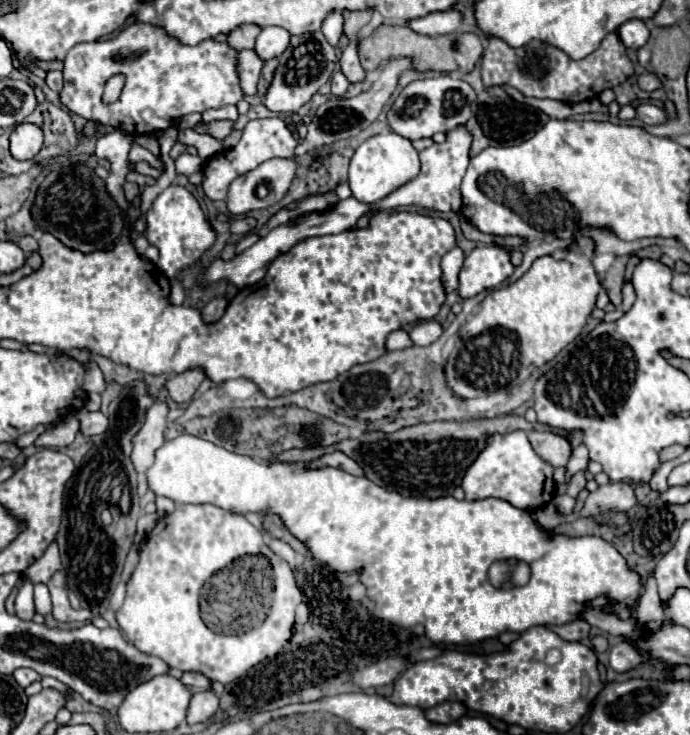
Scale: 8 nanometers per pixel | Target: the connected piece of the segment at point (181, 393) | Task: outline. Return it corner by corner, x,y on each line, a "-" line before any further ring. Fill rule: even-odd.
189,370
189,372
183,372
183,374
169,378
165,382
165,388
167,388
171,400
175,400
177,404
185,404
193,398
193,394
197,392
203,378
205,376
203,376
201,370

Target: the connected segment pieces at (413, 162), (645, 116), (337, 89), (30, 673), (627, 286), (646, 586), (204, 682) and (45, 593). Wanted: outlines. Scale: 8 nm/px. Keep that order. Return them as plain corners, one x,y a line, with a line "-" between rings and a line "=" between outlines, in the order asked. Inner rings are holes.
395,132
391,134
377,134
365,140
353,154
349,164
349,178
351,178
351,192
359,202
375,204
395,192
397,188
405,186
407,182
415,180
419,174
419,154
411,146
411,142
=
641,104
637,106
637,118
641,118
645,124
665,124
667,122
667,114
651,104
=
341,70
335,72
333,78
331,78
331,94
335,94
335,96
343,96
347,88
349,88
349,80
345,78
345,74
343,74
=
19,668
19,670
15,670
15,672
13,672
13,678
17,680
17,684
19,684
21,688
29,686
29,684
35,682
35,680
41,680
41,676
39,676
35,670
31,670
31,668
=
625,280
625,284
623,284
623,306
621,306
621,310
627,312
633,306
633,302
635,302
635,288
633,288
631,280
=
651,572
643,582
643,594
637,606
637,618
645,624
645,628
657,628
661,624
661,618
665,616
661,608
661,600
657,596
657,582
655,574
=
183,672
183,676
181,676
179,680
181,680
185,686
191,686
191,688
201,688
201,690
209,688
209,684
211,684
211,680
209,680
207,676
199,674
199,672
=
35,584
35,610
43,616
51,612
51,596
45,584

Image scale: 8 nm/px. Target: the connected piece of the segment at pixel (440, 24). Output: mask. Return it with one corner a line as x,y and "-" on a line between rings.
447,10
447,12
431,12
423,18
415,18
409,20
407,26
417,32
417,34
425,34
425,36
439,36
439,34
453,34
461,24
461,14
455,10

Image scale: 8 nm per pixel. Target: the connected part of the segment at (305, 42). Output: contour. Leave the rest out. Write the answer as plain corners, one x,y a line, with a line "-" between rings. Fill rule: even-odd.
321,32
291,36
291,46
279,58
279,66
275,70
273,82
267,90
267,96
265,96
263,104
271,112
277,112
277,114
297,112
331,78
331,74
335,70
335,64
337,64
335,48
325,40
325,36

